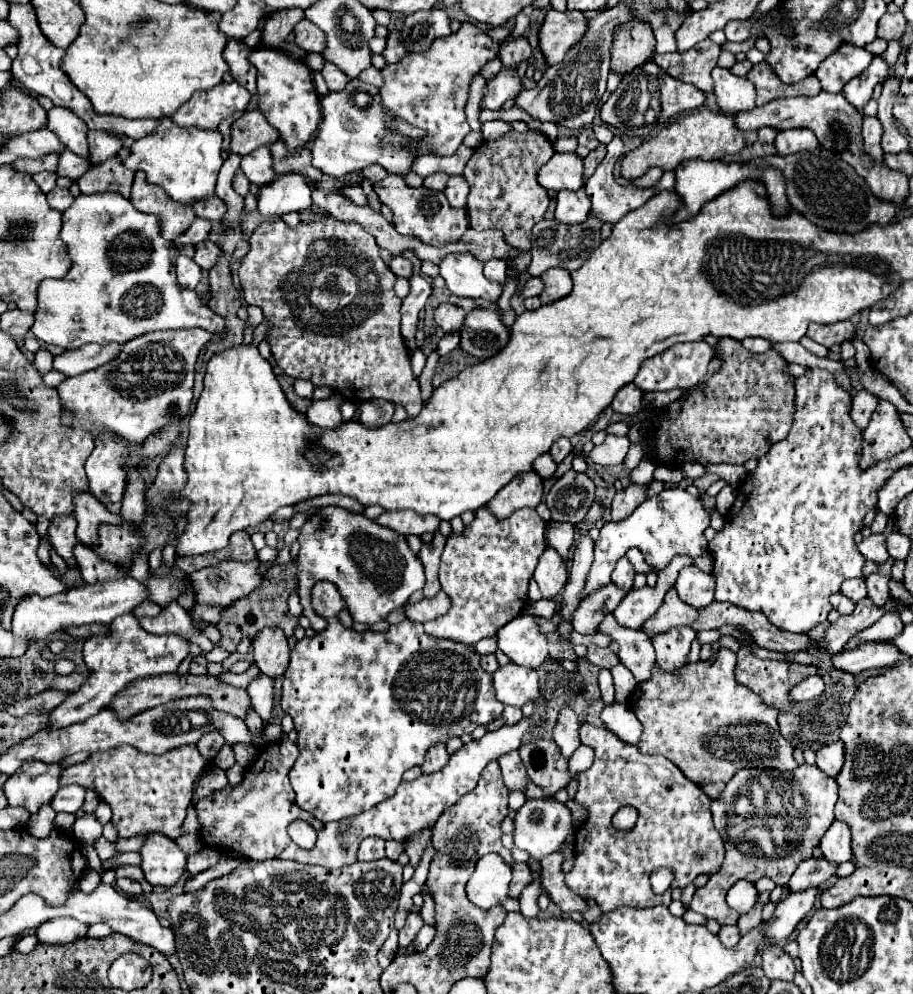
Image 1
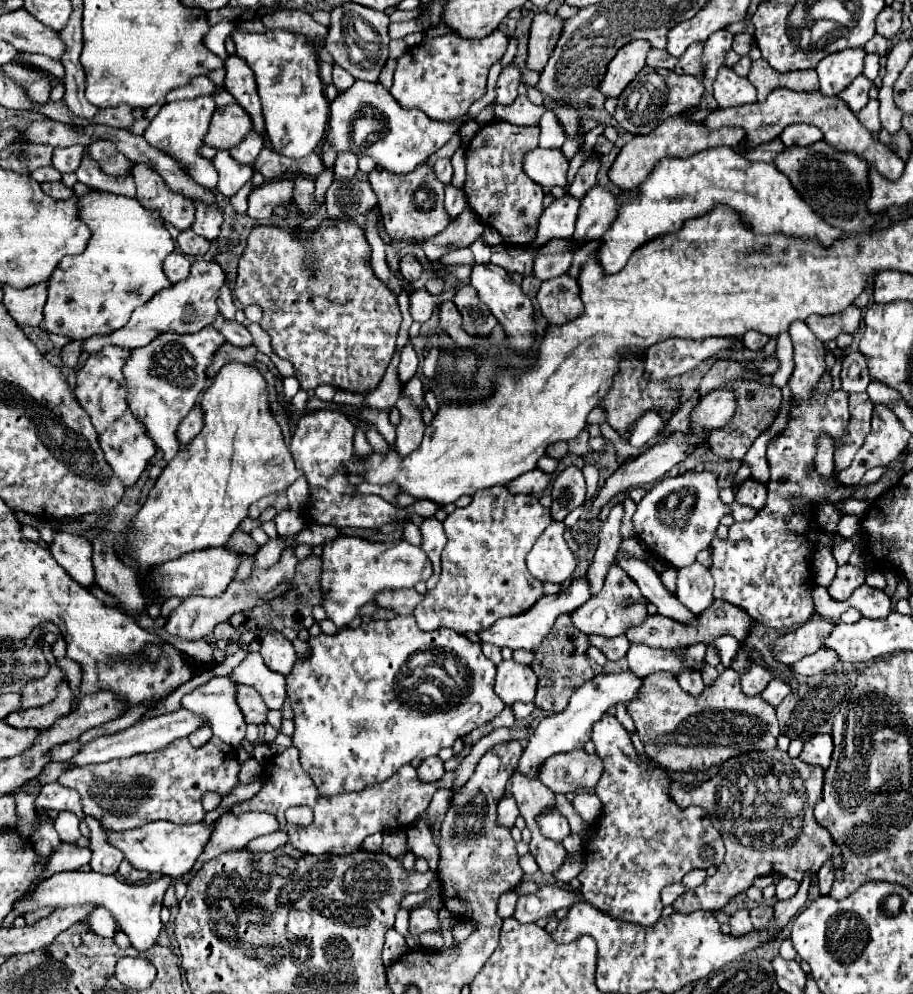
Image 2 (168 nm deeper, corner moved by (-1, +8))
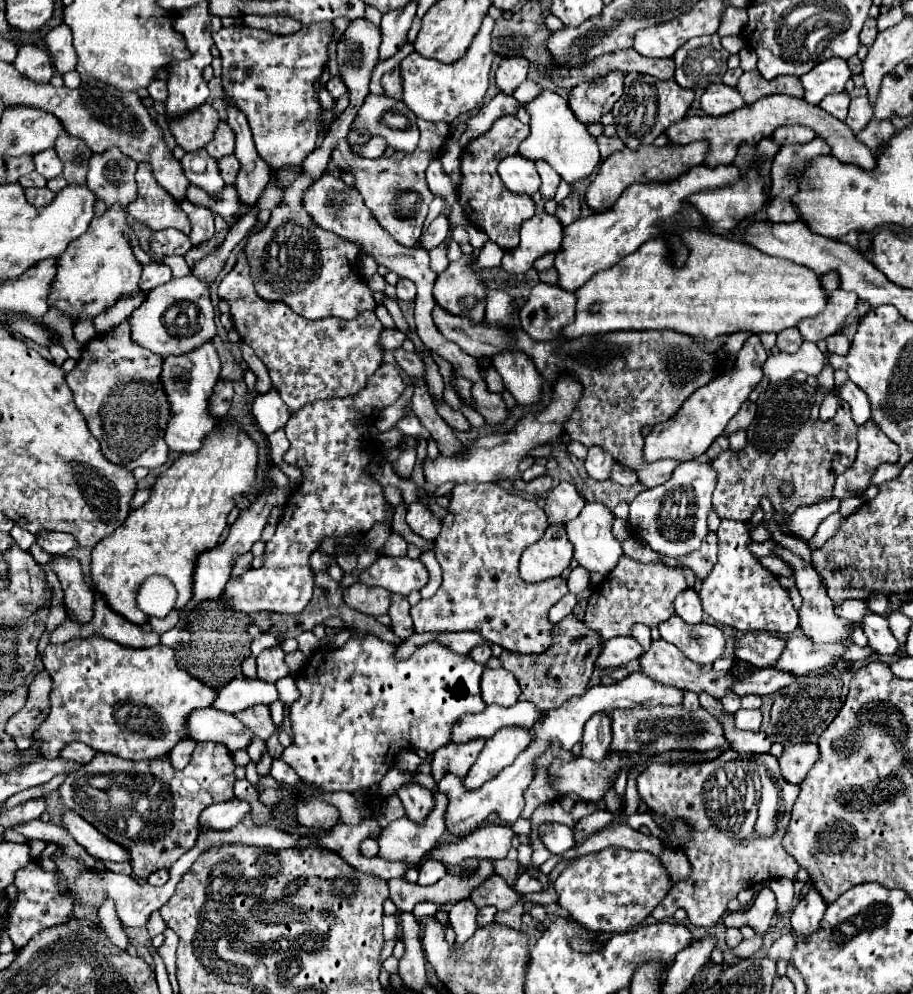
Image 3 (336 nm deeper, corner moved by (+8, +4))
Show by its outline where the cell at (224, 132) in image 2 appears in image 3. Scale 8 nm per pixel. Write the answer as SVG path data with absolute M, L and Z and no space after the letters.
M203 104L199 110L193 110L193 114L169 118L167 124L175 138L175 144L185 152L195 152L199 148L205 148L205 144L213 138L219 116L211 104Z

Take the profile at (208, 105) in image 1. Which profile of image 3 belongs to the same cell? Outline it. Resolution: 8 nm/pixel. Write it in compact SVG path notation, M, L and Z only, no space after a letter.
M155 80L155 82L151 82L147 90L149 90L149 94L151 94L153 100L161 100L161 102L167 100L167 84L165 84L165 80Z

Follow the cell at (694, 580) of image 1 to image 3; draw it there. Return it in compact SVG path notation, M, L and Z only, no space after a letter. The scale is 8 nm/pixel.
M685 590L675 598L675 614L681 616L687 624L699 624L703 618L701 600L695 590Z

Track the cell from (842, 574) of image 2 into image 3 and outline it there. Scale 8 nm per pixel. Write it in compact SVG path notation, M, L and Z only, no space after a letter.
M775 546L773 548L773 556L781 558L783 562L787 562L793 570L793 576L795 576L795 586L799 588L801 592L801 598L803 598L803 606L799 608L799 628L803 630L803 634L811 640L811 642L817 642L817 644L827 644L827 642L841 642L841 640L851 640L851 630L853 628L861 628L861 622L851 622L851 620L845 620L845 618L839 618L833 610L833 602L831 598L827 596L825 592L825 586L823 586L823 580L821 576L811 568L809 562L805 562L803 558L799 558L795 552L783 548L783 546Z

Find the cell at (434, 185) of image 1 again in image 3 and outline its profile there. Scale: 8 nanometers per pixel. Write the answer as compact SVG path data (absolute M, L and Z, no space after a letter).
M437 158L427 168L427 186L435 196L443 198L445 204L451 206L457 202L457 186L449 178L449 174L443 172L443 166Z

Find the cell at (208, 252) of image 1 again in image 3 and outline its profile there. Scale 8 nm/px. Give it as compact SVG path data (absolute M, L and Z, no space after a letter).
M173 228L153 232L149 246L151 246L151 252L157 256L171 256L171 254L185 256L191 250L189 238Z

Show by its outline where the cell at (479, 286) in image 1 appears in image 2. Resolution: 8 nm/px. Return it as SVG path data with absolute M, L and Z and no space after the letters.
M474 264L470 272L470 284L478 290L480 300L490 308L490 312L504 324L504 330L510 338L510 346L514 350L528 350L534 338L534 322L532 322L532 302L524 296L518 284L512 282L510 274L494 264Z

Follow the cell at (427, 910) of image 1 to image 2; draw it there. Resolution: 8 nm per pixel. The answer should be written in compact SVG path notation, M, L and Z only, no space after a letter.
M425 932L419 936L419 939L425 949L438 951L444 945L444 937L441 932Z

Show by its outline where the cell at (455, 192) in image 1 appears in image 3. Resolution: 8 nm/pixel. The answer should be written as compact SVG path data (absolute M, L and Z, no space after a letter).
M441 214L429 224L427 232L421 236L421 246L425 250L433 250L447 238L447 234L449 234L449 222L447 222L447 216Z

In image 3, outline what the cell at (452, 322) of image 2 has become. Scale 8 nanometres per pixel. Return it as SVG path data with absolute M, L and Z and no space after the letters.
M441 306L433 308L433 322L447 340L455 342L461 350L475 358L491 358L505 350L521 350L533 358L537 370L549 384L557 382L561 376L577 380L583 386L583 394L573 414L565 420L565 434L587 448L601 446L615 458L615 462L633 468L639 482L647 488L667 482L679 462L667 458L647 464L643 458L643 426L655 426L673 418L689 394L711 382L721 372L721 362L735 358L723 350L707 352L695 338L675 334L675 330L619 330L613 334L537 342L521 328L511 332L501 330L501 326L485 326L485 320L473 322L469 318L449 314Z

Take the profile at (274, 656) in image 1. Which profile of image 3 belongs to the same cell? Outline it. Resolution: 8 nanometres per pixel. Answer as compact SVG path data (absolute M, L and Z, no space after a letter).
M277 648L263 650L257 656L257 678L265 682L277 682L279 678L289 676L289 666L285 662L285 652Z

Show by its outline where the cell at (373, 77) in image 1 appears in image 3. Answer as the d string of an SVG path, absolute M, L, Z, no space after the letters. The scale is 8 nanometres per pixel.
M393 68L391 72L383 74L381 84L383 84L385 94L387 94L389 98L401 100L401 72L399 72L399 68Z

